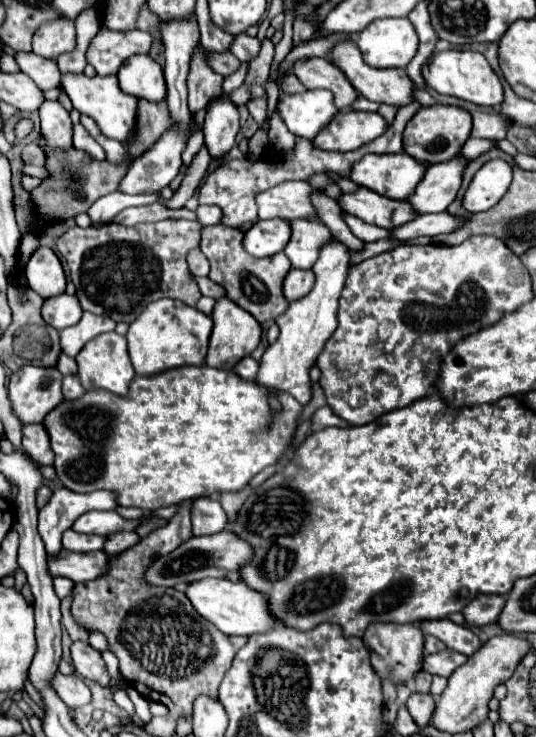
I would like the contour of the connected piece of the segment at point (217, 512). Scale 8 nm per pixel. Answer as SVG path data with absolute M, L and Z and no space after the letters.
M199 498L191 508L193 536L207 536L225 530L227 516L221 504L213 498Z

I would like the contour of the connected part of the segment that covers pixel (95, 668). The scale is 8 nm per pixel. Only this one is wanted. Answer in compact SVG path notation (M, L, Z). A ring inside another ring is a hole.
M73 642L71 644L71 660L73 660L73 668L79 676L95 680L101 686L109 684L109 674L107 674L105 662L103 662L101 654L95 648L91 648L89 644Z

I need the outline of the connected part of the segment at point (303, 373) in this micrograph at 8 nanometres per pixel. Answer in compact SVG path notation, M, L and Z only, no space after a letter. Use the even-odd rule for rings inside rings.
M331 236L329 244L321 248L319 258L311 268L315 274L315 284L311 292L305 298L289 304L289 308L277 318L277 326L281 330L279 338L271 346L267 346L267 350L263 352L261 368L255 376L255 382L267 390L269 406L273 408L273 412L281 410L281 404L277 400L279 392L291 394L303 406L311 400L309 370L311 366L315 366L317 356L323 352L325 342L331 338L331 334L337 328L339 296L341 296L341 290L349 272L349 260L351 260L349 248L343 242L339 242L335 236Z

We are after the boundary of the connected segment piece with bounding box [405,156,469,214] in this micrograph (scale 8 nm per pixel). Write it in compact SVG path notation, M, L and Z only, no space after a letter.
M459 156L449 162L427 166L423 180L417 184L413 194L405 198L405 202L409 202L417 214L445 212L457 196L465 164L469 162Z

